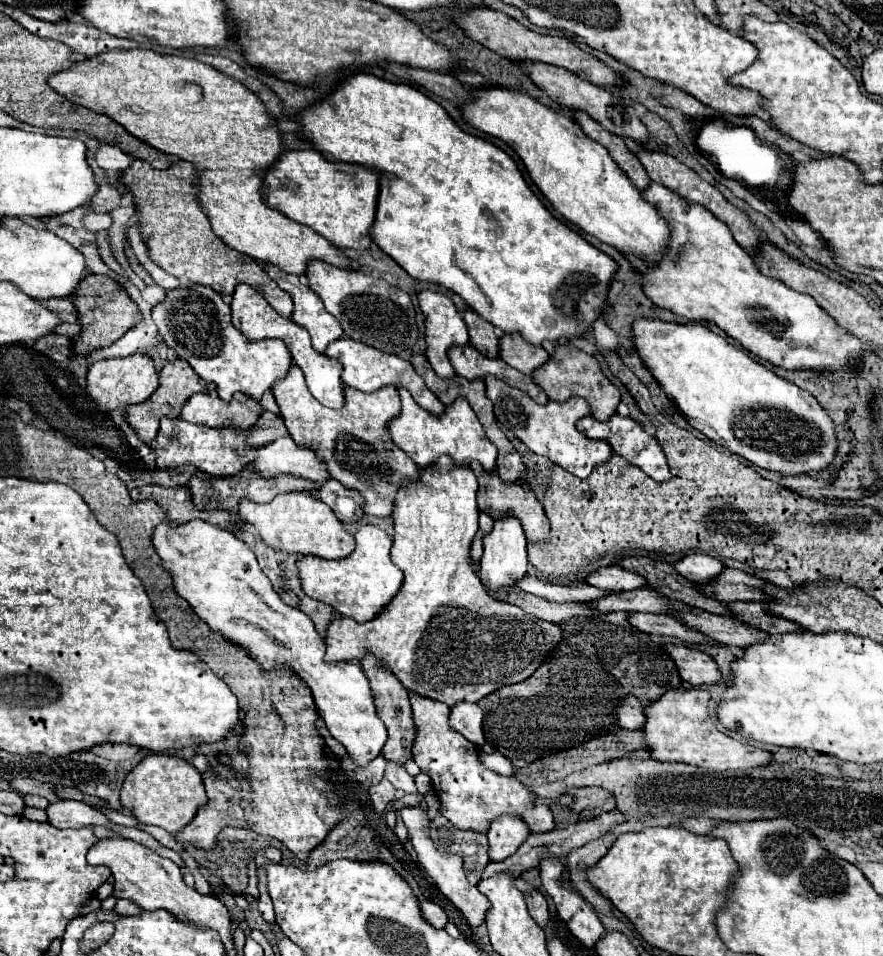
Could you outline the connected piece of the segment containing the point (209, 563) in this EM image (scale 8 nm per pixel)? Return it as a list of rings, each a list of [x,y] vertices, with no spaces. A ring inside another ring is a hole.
[[[191,520],[181,526],[169,526],[167,522],[157,526],[153,532],[153,546],[163,560],[163,568],[173,576],[173,586],[177,594],[191,604],[193,612],[213,632],[219,632],[227,642],[235,642],[235,646],[245,648],[263,670],[281,670],[285,666],[307,684],[307,688],[313,692],[315,708],[319,716],[325,720],[327,730],[335,740],[339,740],[347,748],[347,754],[353,758],[357,766],[367,766],[381,754],[381,748],[387,742],[387,730],[383,722],[377,718],[369,680],[365,678],[361,666],[357,666],[355,662],[329,664],[323,660],[325,642],[313,628],[313,622],[301,610],[287,606],[273,592],[271,582],[259,568],[253,550],[243,540],[239,540],[229,530],[211,526],[203,520]]]

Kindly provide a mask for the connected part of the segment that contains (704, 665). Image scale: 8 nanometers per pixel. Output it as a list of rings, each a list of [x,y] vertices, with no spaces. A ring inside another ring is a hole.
[[[665,644],[663,648],[675,662],[683,682],[699,686],[699,684],[715,684],[721,680],[721,672],[717,670],[717,664],[711,656],[683,644]]]

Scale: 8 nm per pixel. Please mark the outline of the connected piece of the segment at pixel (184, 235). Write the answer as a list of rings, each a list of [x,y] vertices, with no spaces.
[[[133,160],[129,168],[123,170],[121,182],[133,194],[133,204],[139,210],[139,232],[147,244],[149,258],[175,278],[187,278],[195,284],[203,284],[219,292],[221,296],[231,296],[239,282],[249,284],[259,290],[265,300],[283,316],[291,318],[293,302],[285,290],[281,290],[275,280],[271,280],[265,270],[249,256],[229,248],[221,238],[217,238],[209,226],[209,218],[203,214],[197,202],[195,170],[189,162],[175,162],[167,170],[155,170],[147,162]]]

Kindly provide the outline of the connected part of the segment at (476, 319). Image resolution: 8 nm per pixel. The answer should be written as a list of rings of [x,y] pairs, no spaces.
[[[465,310],[463,320],[469,328],[469,344],[475,346],[477,350],[481,350],[481,354],[485,354],[489,358],[497,358],[499,340],[493,332],[493,326],[487,320],[483,320],[479,314],[475,314],[473,310]]]

